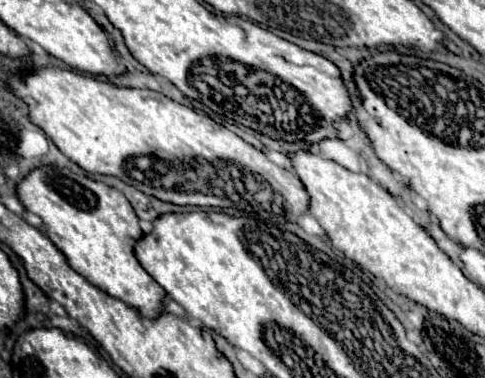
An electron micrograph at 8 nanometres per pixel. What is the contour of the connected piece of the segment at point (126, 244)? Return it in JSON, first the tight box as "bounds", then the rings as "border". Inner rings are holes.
{"bounds":[19,168,165,318],"border":[[[35,168],[19,186],[21,204],[41,216],[45,234],[67,256],[69,266],[113,298],[135,308],[143,318],[159,318],[165,312],[165,290],[149,276],[135,258],[135,244],[143,238],[139,218],[129,200],[115,188],[73,174],[67,168]]]}

